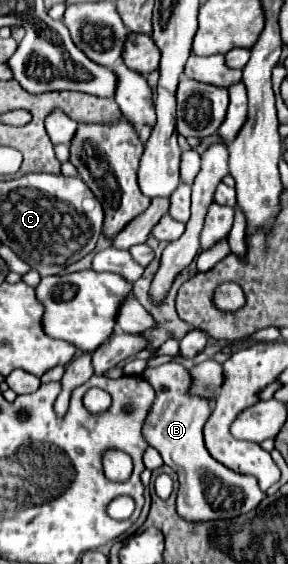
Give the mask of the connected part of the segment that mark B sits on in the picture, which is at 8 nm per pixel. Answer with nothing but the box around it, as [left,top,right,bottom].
[144,363,264,521]

